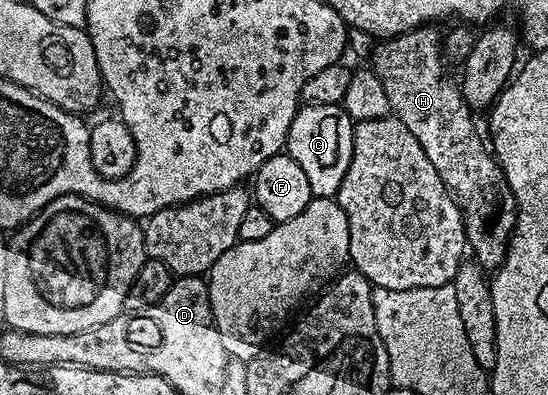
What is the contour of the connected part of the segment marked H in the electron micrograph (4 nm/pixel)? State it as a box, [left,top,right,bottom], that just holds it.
[370,26,516,274]

